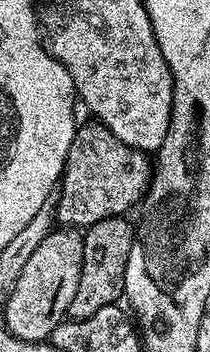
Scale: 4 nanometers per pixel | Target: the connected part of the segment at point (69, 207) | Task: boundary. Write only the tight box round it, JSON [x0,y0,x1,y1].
[56,123,153,231]

